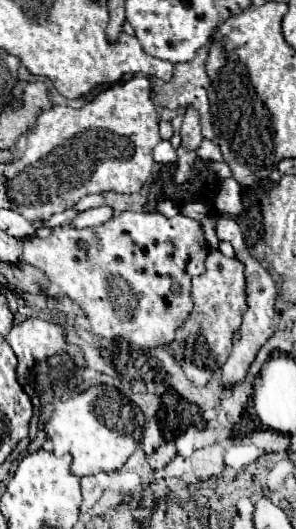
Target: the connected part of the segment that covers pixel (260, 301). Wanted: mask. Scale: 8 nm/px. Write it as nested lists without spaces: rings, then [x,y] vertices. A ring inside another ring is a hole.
[[[220,218],[216,224],[216,236],[218,240],[226,240],[232,244],[232,248],[236,250],[236,258],[244,264],[244,274],[246,278],[246,290],[248,290],[248,310],[242,316],[242,326],[236,330],[234,334],[234,348],[232,354],[228,356],[226,364],[222,366],[222,386],[234,386],[238,382],[242,382],[248,374],[250,364],[254,362],[258,350],[264,346],[264,342],[278,330],[278,310],[276,310],[276,282],[270,276],[270,272],[256,260],[252,258],[252,254],[246,250],[246,242],[244,236],[240,232],[240,226],[236,224],[236,220],[232,218]]]

